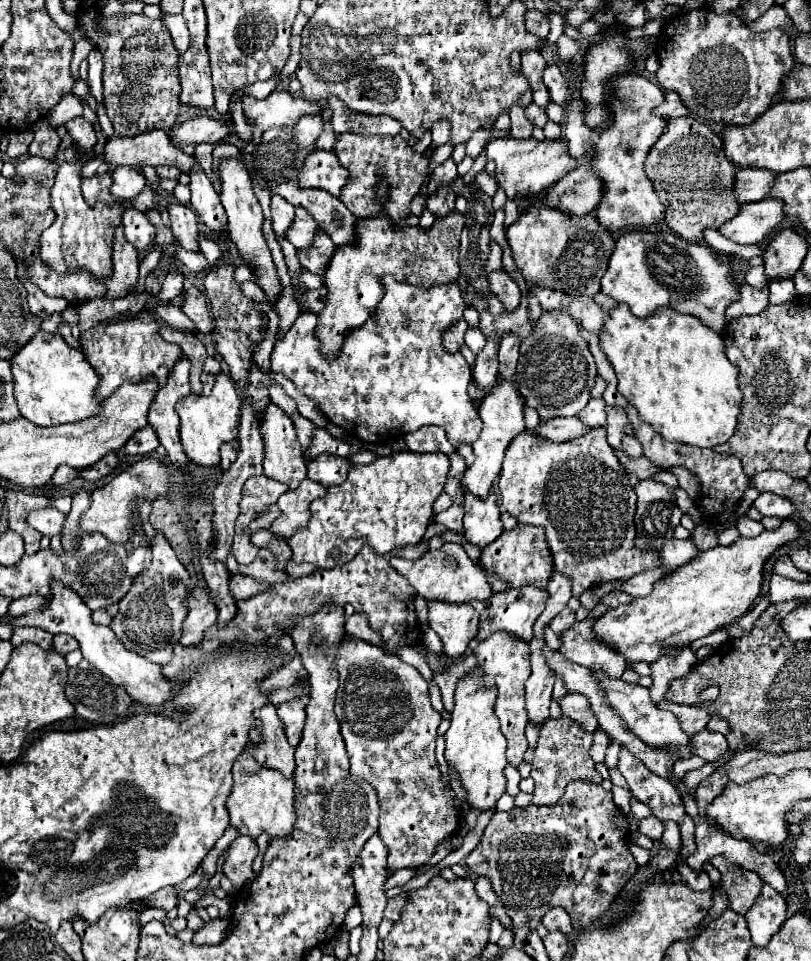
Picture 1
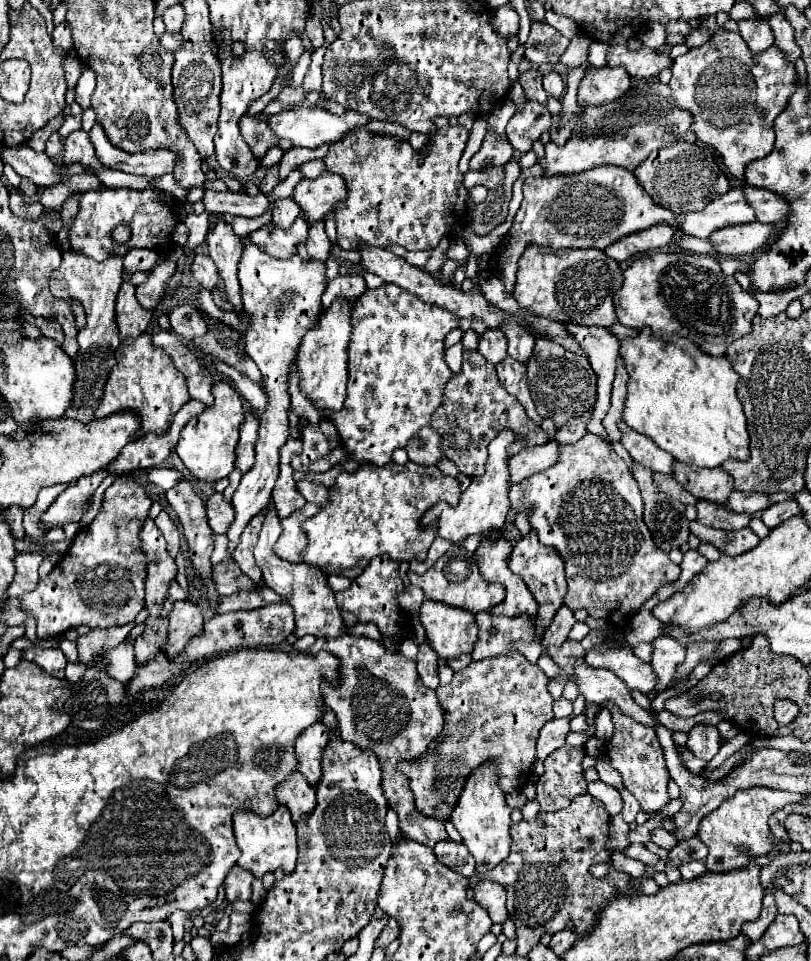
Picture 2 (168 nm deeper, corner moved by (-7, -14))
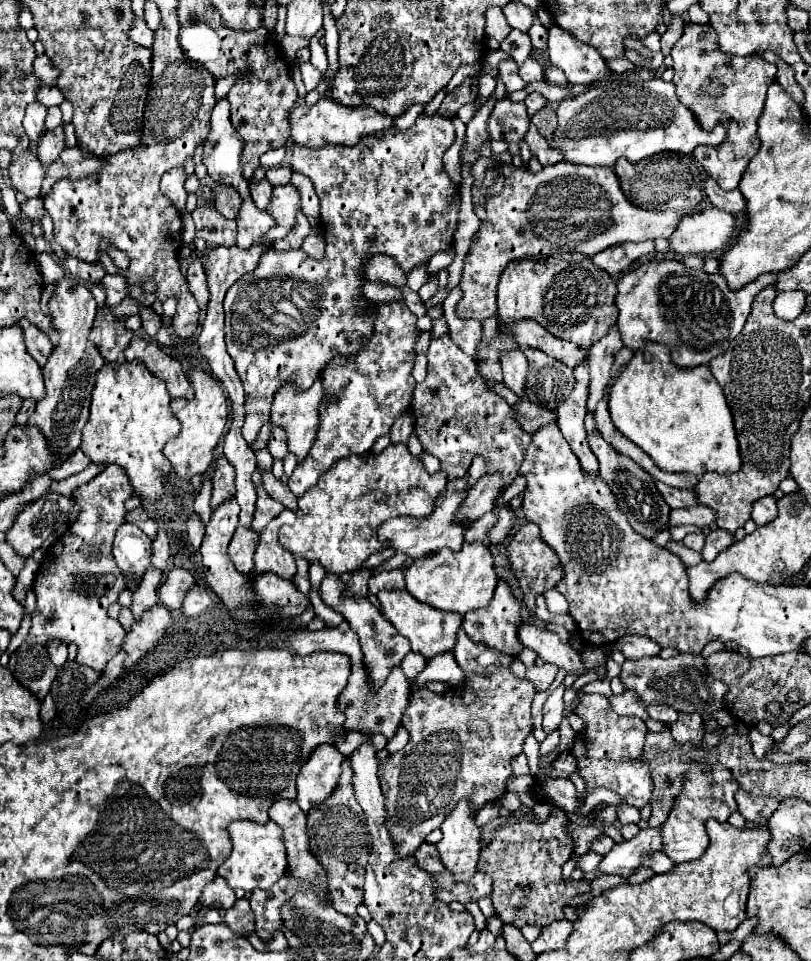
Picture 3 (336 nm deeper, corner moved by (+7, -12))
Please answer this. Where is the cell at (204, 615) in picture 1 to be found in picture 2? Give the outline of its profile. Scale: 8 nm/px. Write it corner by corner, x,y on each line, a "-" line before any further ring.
176,601
174,609
168,615
168,623
170,623
170,633
168,633
168,641
166,647
162,647
162,651
172,659
178,653
184,651
186,643
194,637
202,633
202,613
198,611
198,607
190,601

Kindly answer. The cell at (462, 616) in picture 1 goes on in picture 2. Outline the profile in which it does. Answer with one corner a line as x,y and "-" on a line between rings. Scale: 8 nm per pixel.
424,599
420,605
420,621
426,629
426,639
438,657
450,659
474,649
478,637
474,613

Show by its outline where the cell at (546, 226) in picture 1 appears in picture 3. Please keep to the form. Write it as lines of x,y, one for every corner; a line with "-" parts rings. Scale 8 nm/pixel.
560,253
546,259
518,259
512,261
498,283
498,317
502,321
520,321
520,319
534,319
542,327
546,327
552,335
576,343
580,349
588,349
600,337
604,337
612,325
616,325
616,307
614,307
616,285
614,279
600,267
592,263
590,257
582,253

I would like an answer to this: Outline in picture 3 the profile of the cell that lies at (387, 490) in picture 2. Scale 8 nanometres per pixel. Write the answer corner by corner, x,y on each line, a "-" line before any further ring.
388,445
382,453
364,453
364,457
344,457
336,461
336,465
332,465
320,477
320,481
304,493
302,499
298,499
298,519
294,525
280,527
280,545
296,557
304,557
308,563
320,563
328,573
352,573
372,553
380,551
386,545
378,539
378,529
386,519
398,515
424,517
432,513
432,505
446,491
446,483
448,479
442,471
430,475
424,465
408,451
406,445

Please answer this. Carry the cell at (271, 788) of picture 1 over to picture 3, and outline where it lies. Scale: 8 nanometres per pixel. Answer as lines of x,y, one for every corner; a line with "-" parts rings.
234,821
228,825
228,835
234,849
230,857
220,865
218,875
222,875
232,889
244,891
254,891
256,887
270,889
284,875
284,869
288,867
286,847
282,829
274,821
268,821
264,825
254,821

